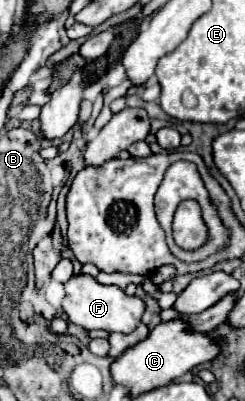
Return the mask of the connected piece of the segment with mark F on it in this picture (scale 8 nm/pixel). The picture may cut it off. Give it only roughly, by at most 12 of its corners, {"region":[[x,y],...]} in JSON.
{"region":[[74,275],[62,309],[82,329],[132,333],[146,301]]}

